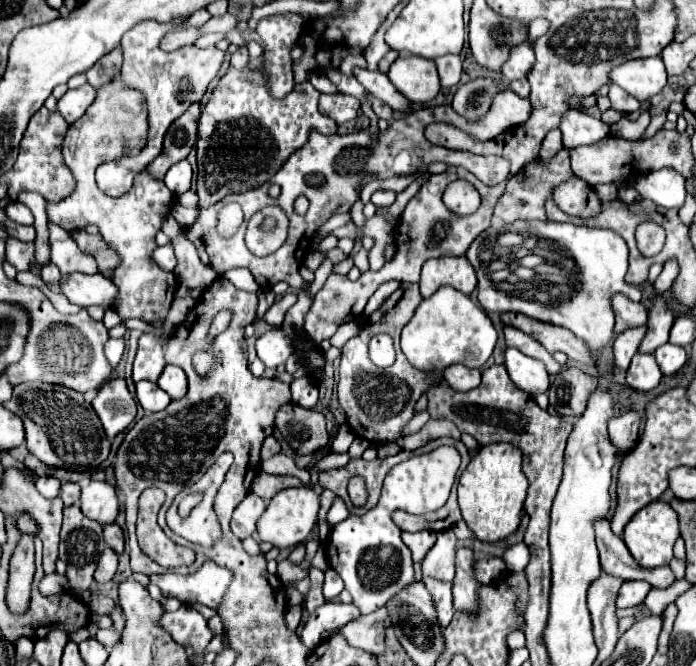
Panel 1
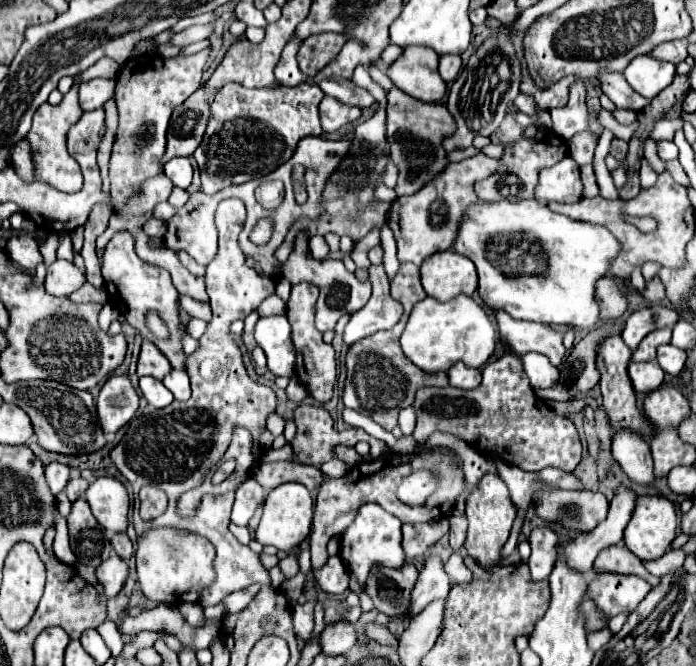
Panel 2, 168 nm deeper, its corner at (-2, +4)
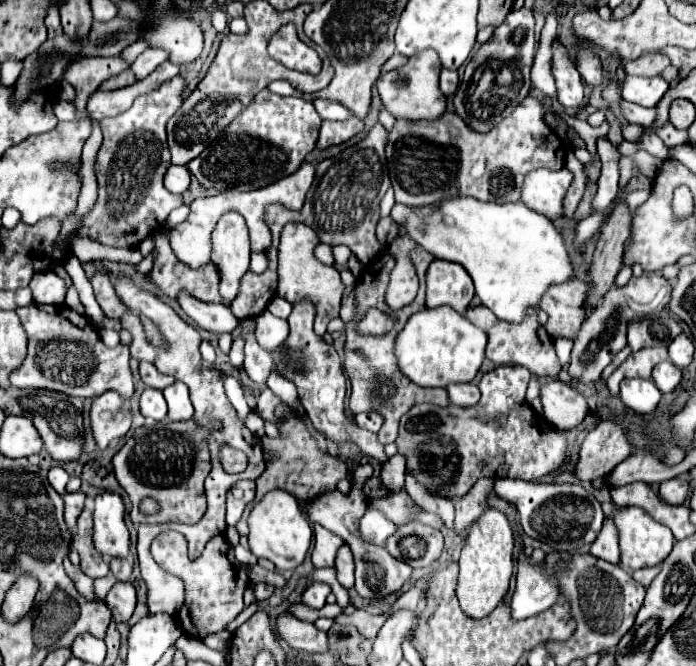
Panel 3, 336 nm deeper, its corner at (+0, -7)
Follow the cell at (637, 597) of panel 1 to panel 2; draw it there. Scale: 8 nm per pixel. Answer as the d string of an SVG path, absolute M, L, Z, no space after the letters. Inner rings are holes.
M593 572L587 584L587 598L595 600L597 608L613 618L621 612L631 612L647 596L651 586L639 576L619 576L611 572Z

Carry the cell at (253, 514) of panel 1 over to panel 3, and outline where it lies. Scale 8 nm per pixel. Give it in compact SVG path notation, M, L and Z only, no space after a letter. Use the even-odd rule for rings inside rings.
M237 481L227 495L227 525L235 527L243 511L255 499L255 481Z

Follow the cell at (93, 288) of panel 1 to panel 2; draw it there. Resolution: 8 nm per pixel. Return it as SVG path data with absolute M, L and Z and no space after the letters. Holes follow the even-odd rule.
M55 260L51 266L47 266L45 276L45 290L51 296L69 296L85 282L83 272L67 260Z

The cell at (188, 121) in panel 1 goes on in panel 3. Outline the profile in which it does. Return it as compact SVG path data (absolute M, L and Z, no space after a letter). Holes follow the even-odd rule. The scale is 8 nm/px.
M251 1L245 5L245 21L249 25L249 33L223 37L219 53L217 53L213 65L209 67L209 73L197 85L197 89L183 101L183 107L167 123L167 141L169 141L173 165L187 165L191 159L195 159L209 143L213 143L213 139L217 139L217 135L229 125L229 121L233 121L239 115L239 111L243 111L247 107L247 103L253 99L253 95L257 91L265 89L271 81L287 79L301 93L315 93L331 83L333 67L331 67L325 51L321 51L319 47L317 47L317 51L323 59L323 69L319 75L309 75L309 73L287 69L283 63L275 61L267 53L269 39L287 23L293 23L297 27L299 39L305 41L301 27L311 9L313 7L307 3L299 5L295 9L289 9L289 11L275 11L275 8L267 1Z

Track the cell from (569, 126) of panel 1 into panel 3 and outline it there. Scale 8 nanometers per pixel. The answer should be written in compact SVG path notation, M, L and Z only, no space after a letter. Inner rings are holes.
M553 43L553 75L557 77L557 99L563 107L573 109L583 103L583 83L575 65L567 57L567 49Z

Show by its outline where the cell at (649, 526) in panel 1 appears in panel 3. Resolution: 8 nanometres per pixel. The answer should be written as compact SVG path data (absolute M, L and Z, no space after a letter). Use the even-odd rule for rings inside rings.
M623 507L621 511L617 511L617 517L613 521L615 521L615 527L619 531L621 567L625 571L637 571L637 569L659 565L671 553L673 543L675 543L671 529L653 521L653 517L649 513L645 513L641 507Z

